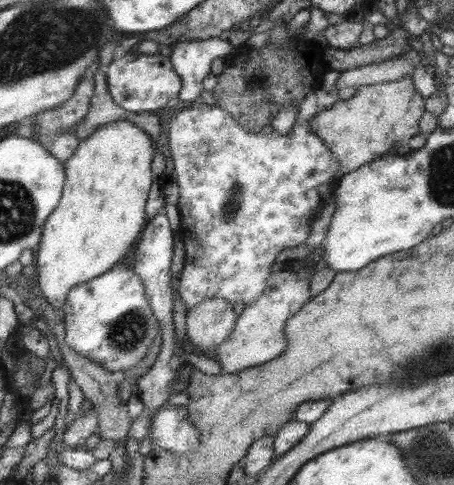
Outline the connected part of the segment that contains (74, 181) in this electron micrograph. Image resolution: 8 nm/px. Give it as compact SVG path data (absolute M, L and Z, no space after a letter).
M123 119L97 127L90 137L78 142L74 154L63 163L66 181L62 197L47 218L42 238L39 238L39 248L35 250L37 289L51 308L62 308L72 289L106 273L121 256L125 256L143 226L143 206L151 186L154 154L150 136L139 126Z

